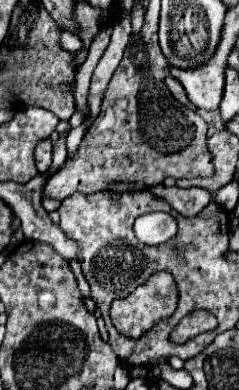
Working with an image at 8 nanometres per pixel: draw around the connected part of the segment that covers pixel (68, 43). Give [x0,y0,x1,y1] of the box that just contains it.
[60,27,83,52]

